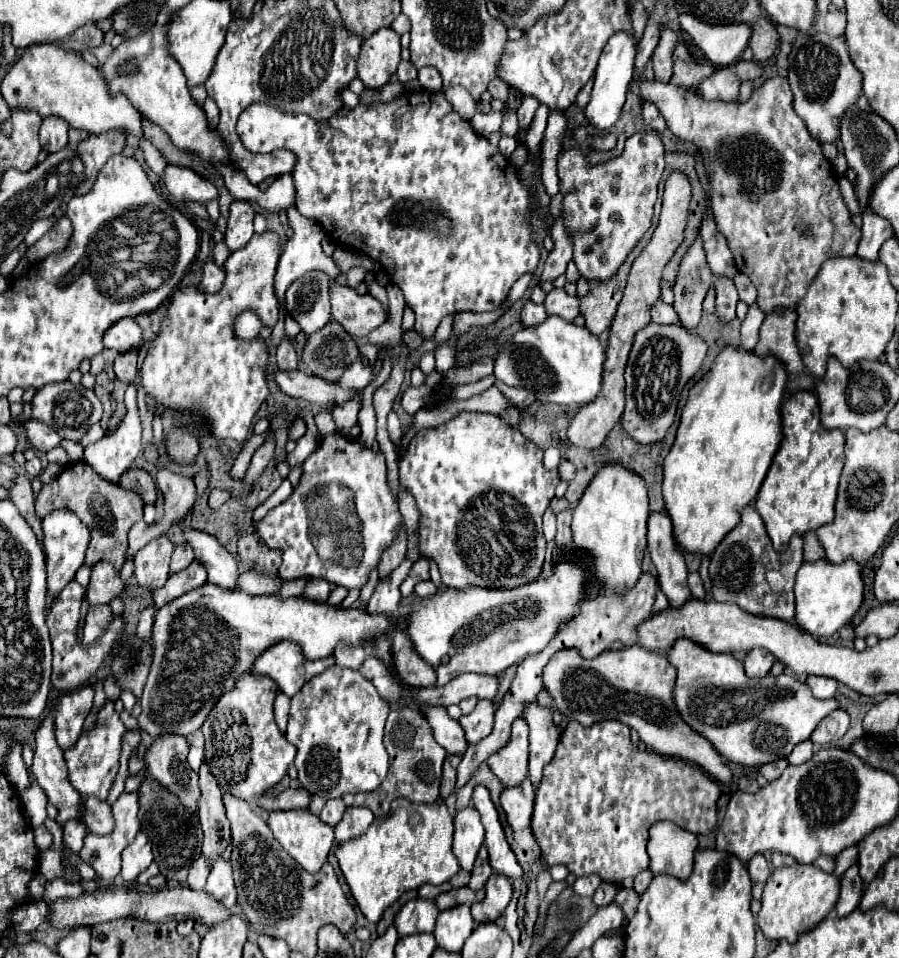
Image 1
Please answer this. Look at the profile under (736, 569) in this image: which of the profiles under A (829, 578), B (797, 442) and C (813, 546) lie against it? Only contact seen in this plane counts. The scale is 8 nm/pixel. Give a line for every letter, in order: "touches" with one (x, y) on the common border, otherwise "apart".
A: touches (794, 592)
B: touches (787, 543)
C: touches (802, 548)

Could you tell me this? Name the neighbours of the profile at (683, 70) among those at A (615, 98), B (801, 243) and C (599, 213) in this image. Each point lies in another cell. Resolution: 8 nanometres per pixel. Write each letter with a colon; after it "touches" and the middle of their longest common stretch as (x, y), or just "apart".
A: apart
B: touches (680, 86)
C: apart

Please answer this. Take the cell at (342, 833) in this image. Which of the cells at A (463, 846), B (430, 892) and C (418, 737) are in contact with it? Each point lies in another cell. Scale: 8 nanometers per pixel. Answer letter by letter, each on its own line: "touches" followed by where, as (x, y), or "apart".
A: apart
B: apart
C: touches (364, 807)

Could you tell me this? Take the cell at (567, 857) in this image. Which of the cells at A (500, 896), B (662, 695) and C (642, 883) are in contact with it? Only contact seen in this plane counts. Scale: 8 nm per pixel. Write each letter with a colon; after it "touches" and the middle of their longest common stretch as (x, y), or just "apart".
A: apart
B: touches (685, 760)
C: touches (640, 872)

